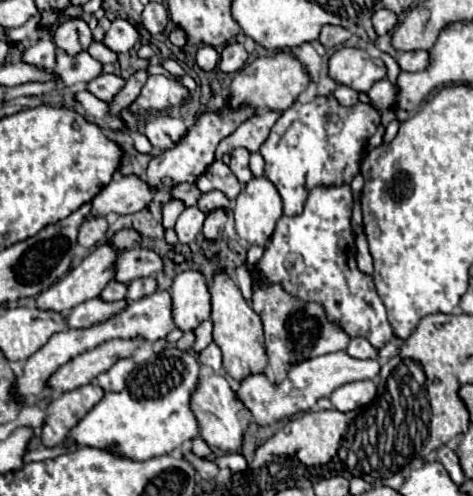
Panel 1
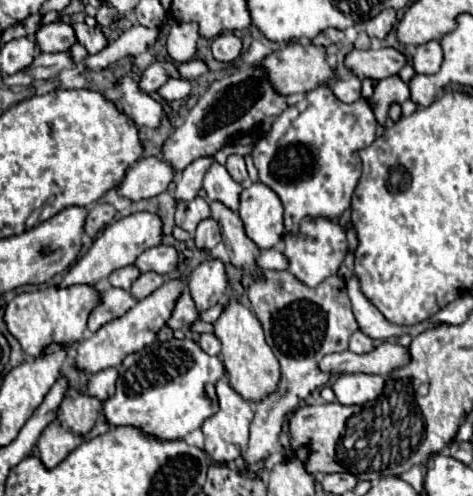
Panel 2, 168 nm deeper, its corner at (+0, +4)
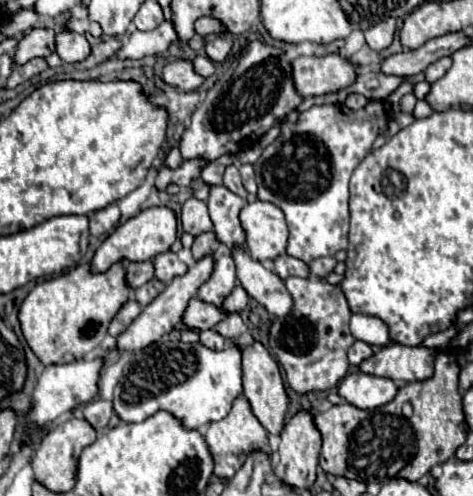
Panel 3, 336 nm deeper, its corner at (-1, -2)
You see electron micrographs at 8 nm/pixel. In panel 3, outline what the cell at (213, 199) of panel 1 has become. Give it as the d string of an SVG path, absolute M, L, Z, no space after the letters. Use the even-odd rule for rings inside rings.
M237 246L235 250L231 250L231 258L235 260L237 278L239 278L241 286L247 290L247 294L251 298L255 298L259 304L263 304L271 316L289 314L293 300L289 296L283 280L275 272L263 268L261 262L253 260L247 254L245 246Z

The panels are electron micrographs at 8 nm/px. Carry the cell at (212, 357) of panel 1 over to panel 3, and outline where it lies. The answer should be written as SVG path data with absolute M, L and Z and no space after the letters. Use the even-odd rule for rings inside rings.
M213 330L199 332L199 336L201 336L203 346L207 346L207 348L211 348L211 350L223 350L223 348L225 348L225 338L219 336L219 334L213 332Z

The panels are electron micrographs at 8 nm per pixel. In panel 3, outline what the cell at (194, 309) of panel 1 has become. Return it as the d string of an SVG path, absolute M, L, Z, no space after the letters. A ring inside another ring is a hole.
M219 254L215 256L215 268L211 278L199 288L197 296L199 300L221 306L227 294L235 288L235 264L229 254Z

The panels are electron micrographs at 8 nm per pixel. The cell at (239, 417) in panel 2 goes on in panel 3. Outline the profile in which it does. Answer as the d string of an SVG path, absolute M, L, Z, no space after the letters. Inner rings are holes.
M237 398L231 406L231 412L227 414L227 418L223 418L221 422L211 422L209 430L205 434L205 442L209 446L209 452L213 456L215 462L215 476L219 478L233 478L237 468L243 462L243 456L249 454L255 448L267 448L267 432L263 430L261 422L253 416L251 406L245 398Z

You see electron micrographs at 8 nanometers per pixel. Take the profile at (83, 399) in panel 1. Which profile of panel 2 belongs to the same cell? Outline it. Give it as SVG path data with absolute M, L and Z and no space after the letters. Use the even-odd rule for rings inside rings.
M78 394L76 398L66 396L66 400L60 406L60 412L58 412L56 420L52 424L48 424L44 428L44 432L40 434L38 450L40 450L42 464L48 470L52 470L54 466L58 466L78 444L82 444L82 440L94 428L94 424L100 418L100 414L102 414L102 404L98 400L94 400L92 396L86 396L86 394Z

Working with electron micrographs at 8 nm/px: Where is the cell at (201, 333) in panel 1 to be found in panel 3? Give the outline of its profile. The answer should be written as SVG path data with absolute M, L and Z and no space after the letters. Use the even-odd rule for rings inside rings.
M235 288L227 298L225 298L225 302L223 302L223 306L221 306L221 310L225 312L225 314L235 314L235 312L241 312L245 306L247 306L247 300L249 300L249 296L247 296L247 292L243 290L243 288Z

